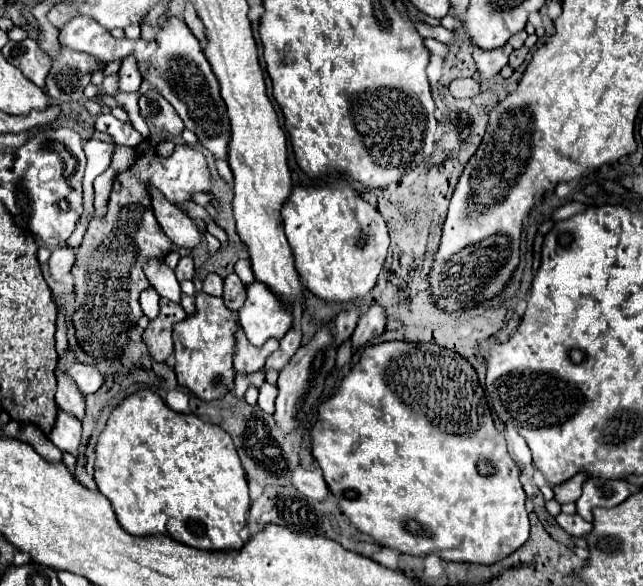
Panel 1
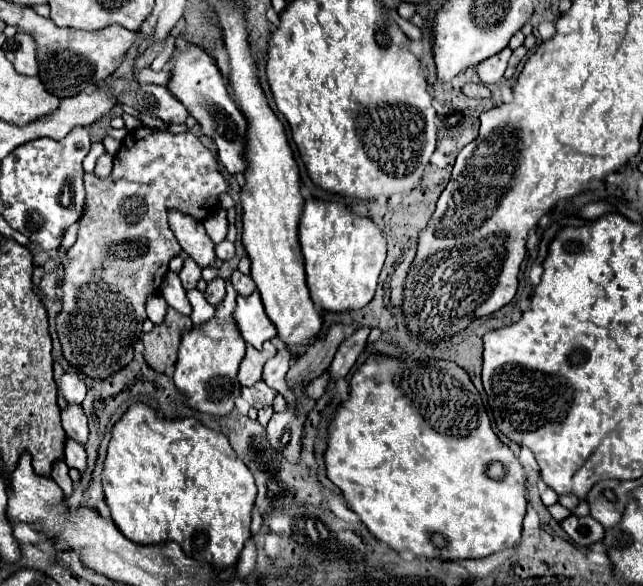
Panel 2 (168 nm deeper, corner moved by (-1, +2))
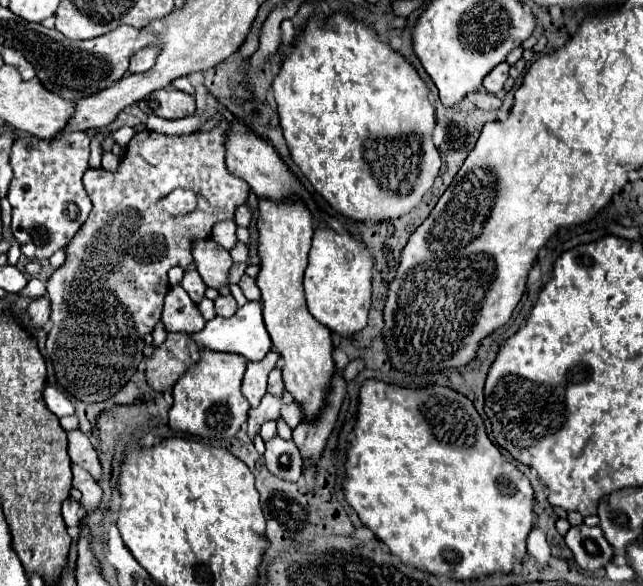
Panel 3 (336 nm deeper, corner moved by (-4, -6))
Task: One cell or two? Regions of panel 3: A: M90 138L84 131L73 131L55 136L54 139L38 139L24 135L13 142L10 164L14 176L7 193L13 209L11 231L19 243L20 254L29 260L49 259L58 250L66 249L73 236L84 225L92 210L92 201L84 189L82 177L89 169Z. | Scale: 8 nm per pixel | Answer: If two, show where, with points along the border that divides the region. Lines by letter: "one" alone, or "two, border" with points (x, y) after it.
A: one

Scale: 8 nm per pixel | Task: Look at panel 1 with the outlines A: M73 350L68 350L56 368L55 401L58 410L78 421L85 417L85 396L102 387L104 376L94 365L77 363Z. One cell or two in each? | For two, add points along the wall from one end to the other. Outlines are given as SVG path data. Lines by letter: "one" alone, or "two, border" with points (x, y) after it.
A: two, border (75, 363), (66, 370), (66, 373), (84, 396)

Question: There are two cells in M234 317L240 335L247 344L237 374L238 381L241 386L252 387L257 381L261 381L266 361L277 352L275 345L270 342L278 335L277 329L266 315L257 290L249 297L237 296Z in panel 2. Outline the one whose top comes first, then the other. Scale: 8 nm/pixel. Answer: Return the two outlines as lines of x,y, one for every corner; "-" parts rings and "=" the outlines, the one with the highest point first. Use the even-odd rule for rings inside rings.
257,290
249,297
237,296
234,317
244,342
258,350
263,349
263,343
278,335
274,323
266,315
262,298
=
270,340
263,343
262,350
247,344
246,352
242,362
240,362
237,374
240,385
252,387
257,381
261,381
266,361
273,357
276,352
277,348

